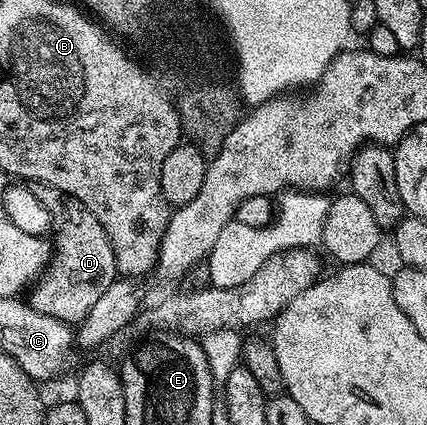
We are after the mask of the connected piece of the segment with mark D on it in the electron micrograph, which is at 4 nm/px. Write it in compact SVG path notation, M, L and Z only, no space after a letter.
M36 184L34 189L36 199L41 204L48 205L52 215L55 216L55 237L53 236L51 263L30 290L32 293L31 297L29 296L29 303L38 313L53 315L53 319L75 327L80 321L86 319L89 311L93 311L93 303L97 303L97 299L101 299L101 295L105 295L105 291L117 280L113 247L109 243L109 235L105 235L105 227L101 227L97 215L93 215L93 211L85 207L85 203L75 201L73 195L61 189L54 189L52 185Z

